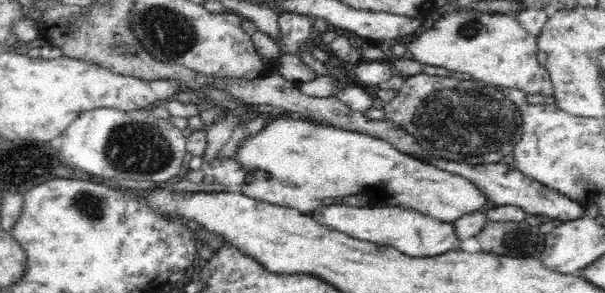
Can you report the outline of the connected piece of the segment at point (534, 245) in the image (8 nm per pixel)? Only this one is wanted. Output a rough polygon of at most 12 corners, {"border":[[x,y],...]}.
{"border":[[488,221],[481,252],[539,256],[546,235],[526,221]]}

